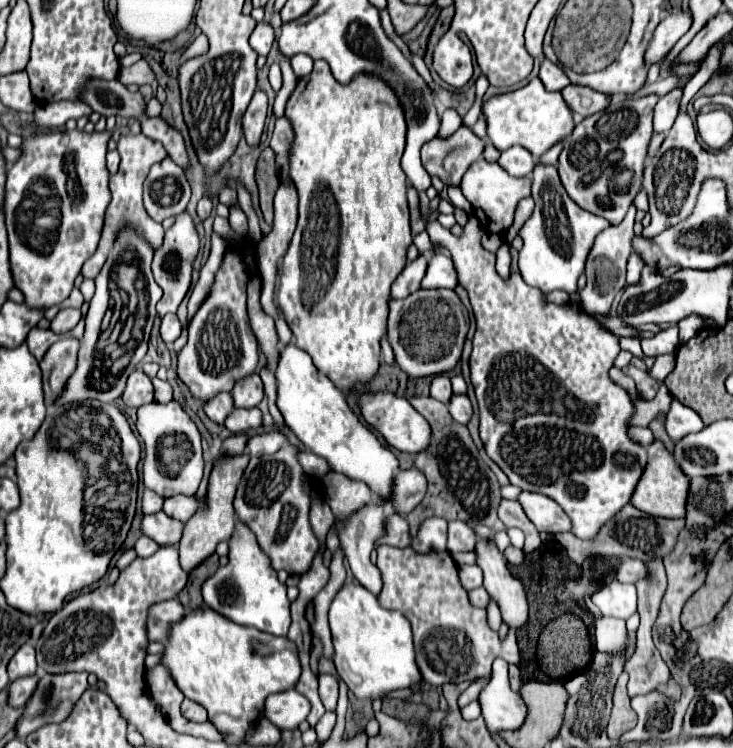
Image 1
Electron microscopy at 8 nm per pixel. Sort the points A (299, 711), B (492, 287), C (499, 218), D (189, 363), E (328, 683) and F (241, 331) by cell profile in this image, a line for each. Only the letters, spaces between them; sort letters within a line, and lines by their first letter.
A
B
C
D F
E

